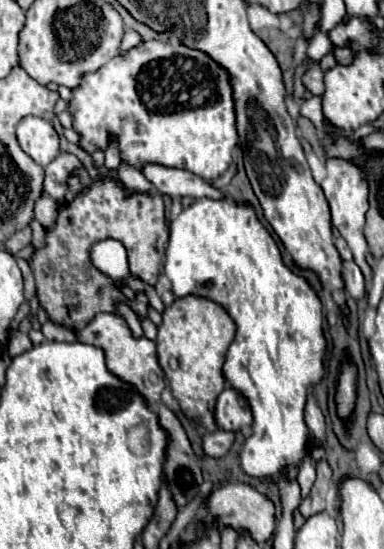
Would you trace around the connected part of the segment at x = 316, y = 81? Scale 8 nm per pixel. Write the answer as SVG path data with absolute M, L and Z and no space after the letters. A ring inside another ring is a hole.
M307 64L303 82L313 94L323 94L323 72L321 72L319 64Z

